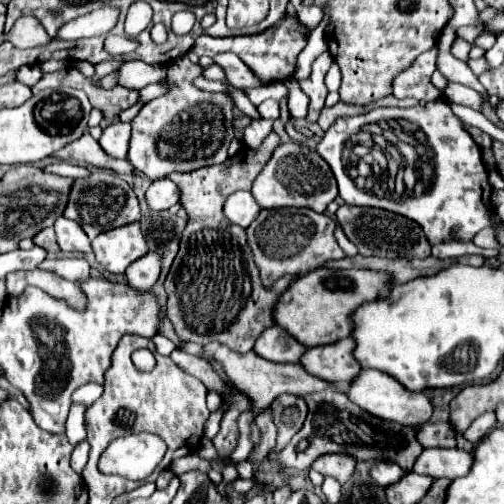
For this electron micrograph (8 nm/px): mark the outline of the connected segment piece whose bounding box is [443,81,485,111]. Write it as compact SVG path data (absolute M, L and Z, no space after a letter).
M453 81L447 83L443 95L445 95L445 101L471 107L473 111L481 111L483 109L483 103L485 103L485 99L477 91L469 89L469 87L461 85L461 83L453 83Z

